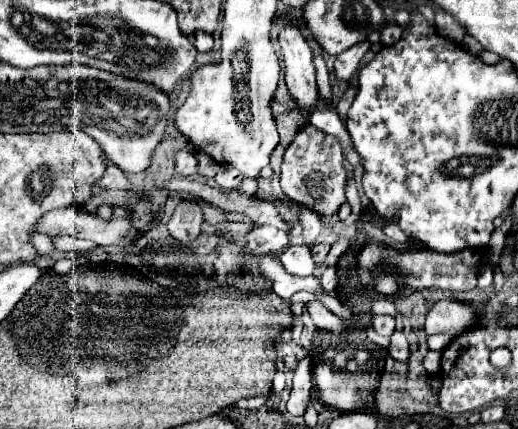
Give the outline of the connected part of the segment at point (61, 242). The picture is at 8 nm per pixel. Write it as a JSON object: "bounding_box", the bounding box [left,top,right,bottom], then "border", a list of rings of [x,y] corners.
{"bounding_box":[55,236,79,252],"border":[[[57,236],[57,238],[55,238],[55,248],[61,250],[61,252],[77,252],[77,250],[79,250],[79,244],[77,244],[77,238]]]}

